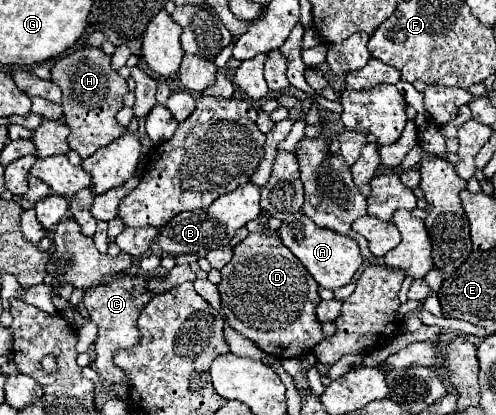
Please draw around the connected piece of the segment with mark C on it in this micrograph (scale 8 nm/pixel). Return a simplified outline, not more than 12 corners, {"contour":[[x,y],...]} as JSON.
{"contour":[[118,278],[84,294],[98,326],[96,368],[130,386],[114,364],[140,342],[136,320],[152,294],[144,278]]}

